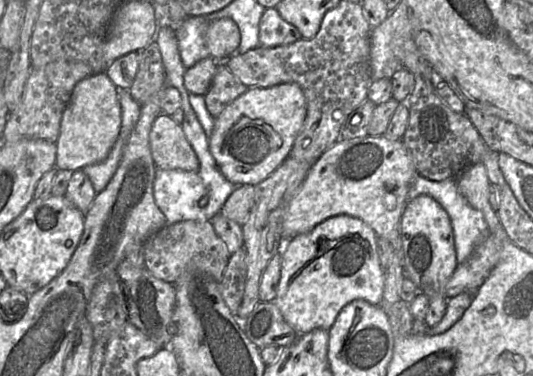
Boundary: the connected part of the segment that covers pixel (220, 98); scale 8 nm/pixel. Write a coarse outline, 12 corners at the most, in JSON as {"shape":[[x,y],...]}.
{"shape":[[218,62],[206,107],[217,118],[248,87]]}

